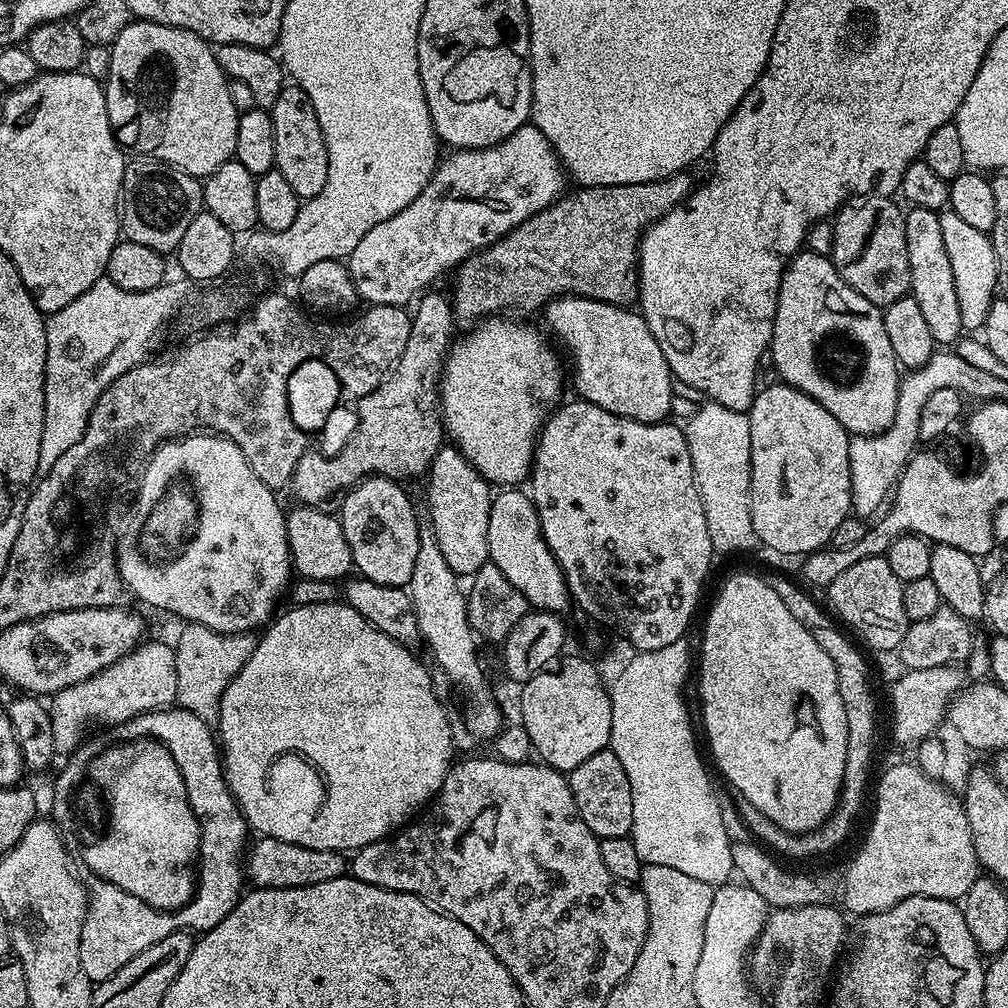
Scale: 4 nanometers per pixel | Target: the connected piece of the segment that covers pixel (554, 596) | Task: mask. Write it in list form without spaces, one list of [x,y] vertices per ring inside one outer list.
[[[500,490],[492,497],[490,526],[486,530],[489,561],[506,574],[510,586],[522,590],[533,609],[564,614],[570,608],[568,582],[550,546],[546,546],[531,495],[520,491],[524,490]]]

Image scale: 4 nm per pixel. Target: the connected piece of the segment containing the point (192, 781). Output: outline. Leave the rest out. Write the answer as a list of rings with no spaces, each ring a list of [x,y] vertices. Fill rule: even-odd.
[[[179,706],[144,712],[127,721],[126,727],[129,737],[151,738],[164,744],[180,768],[182,782],[186,782],[186,798],[190,802],[190,810],[194,810],[196,820],[200,823],[198,883],[195,896],[173,912],[145,907],[139,913],[140,920],[85,919],[82,922],[76,959],[88,982],[99,982],[118,974],[118,970],[122,970],[122,966],[126,966],[130,958],[142,954],[142,950],[146,950],[154,942],[162,942],[166,934],[185,930],[196,934],[209,932],[214,926],[218,926],[218,922],[222,922],[222,918],[226,918],[226,914],[230,914],[230,910],[234,910],[246,888],[242,857],[246,852],[250,829],[240,813],[239,804],[232,796],[232,789],[224,781],[224,761],[217,733],[205,725],[198,715]]]

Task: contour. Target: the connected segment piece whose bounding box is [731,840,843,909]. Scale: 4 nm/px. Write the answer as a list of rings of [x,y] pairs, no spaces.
[[[750,840],[735,841],[731,848],[732,867],[735,873],[743,883],[758,891],[758,894],[762,894],[763,900],[773,909],[833,903],[835,894],[837,897],[843,887],[843,873],[839,869],[816,875],[806,874],[784,868],[774,859],[776,858],[769,851]]]

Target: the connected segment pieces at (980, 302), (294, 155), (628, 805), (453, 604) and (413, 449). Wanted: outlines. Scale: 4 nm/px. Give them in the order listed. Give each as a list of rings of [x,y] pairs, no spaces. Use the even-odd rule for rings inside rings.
[[[951,210],[941,212],[940,221],[946,255],[950,257],[950,267],[954,273],[954,290],[958,290],[958,311],[962,326],[965,330],[983,329],[992,301],[998,296],[998,262],[994,258],[991,235],[982,230],[974,230],[974,226],[969,226]]]
[[[285,86],[282,94],[278,94],[278,102],[270,109],[274,122],[274,150],[276,151],[275,171],[286,178],[286,182],[298,194],[301,201],[314,198],[326,186],[328,177],[328,151],[322,138],[322,126],[318,122],[318,114],[314,114],[314,106],[310,106],[310,98],[301,88]]]
[[[611,750],[598,754],[590,754],[582,766],[567,773],[568,785],[574,794],[574,802],[578,806],[578,814],[582,814],[582,822],[590,826],[590,830],[598,838],[618,838],[628,836],[632,831],[634,818],[634,798],[630,794],[630,778],[626,778],[626,770],[622,770],[622,762]]]
[[[427,514],[419,517],[420,521],[420,541],[418,542],[418,555],[414,561],[414,574],[410,574],[410,582],[407,584],[408,593],[414,602],[414,614],[418,618],[418,630],[421,641],[432,651],[432,656],[436,659],[436,664],[457,684],[460,688],[472,692],[468,696],[468,705],[464,708],[462,722],[478,738],[491,738],[500,733],[502,721],[500,721],[500,708],[492,701],[490,693],[484,689],[484,668],[480,665],[480,652],[476,649],[478,637],[472,631],[470,618],[468,617],[468,601],[465,589],[462,587],[461,577],[457,576],[454,570],[450,570],[450,565],[446,563],[446,557],[442,555],[442,549],[438,547],[438,538],[434,538],[432,520]]]
[[[429,291],[419,297],[416,312],[411,313],[410,338],[395,364],[388,369],[388,375],[374,391],[358,402],[358,423],[356,433],[342,446],[337,456],[326,456],[319,450],[309,450],[298,462],[292,474],[290,492],[297,496],[301,505],[309,508],[331,509],[349,488],[356,487],[369,476],[387,476],[389,480],[404,482],[407,476],[423,477],[432,466],[432,460],[440,453],[446,440],[438,385],[442,365],[445,363],[450,345],[453,343],[454,317],[449,297],[440,292]]]

